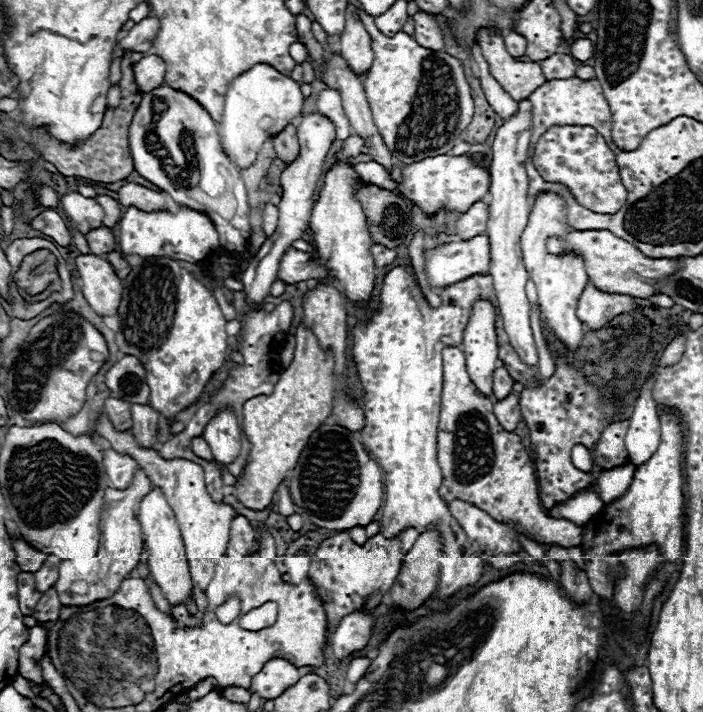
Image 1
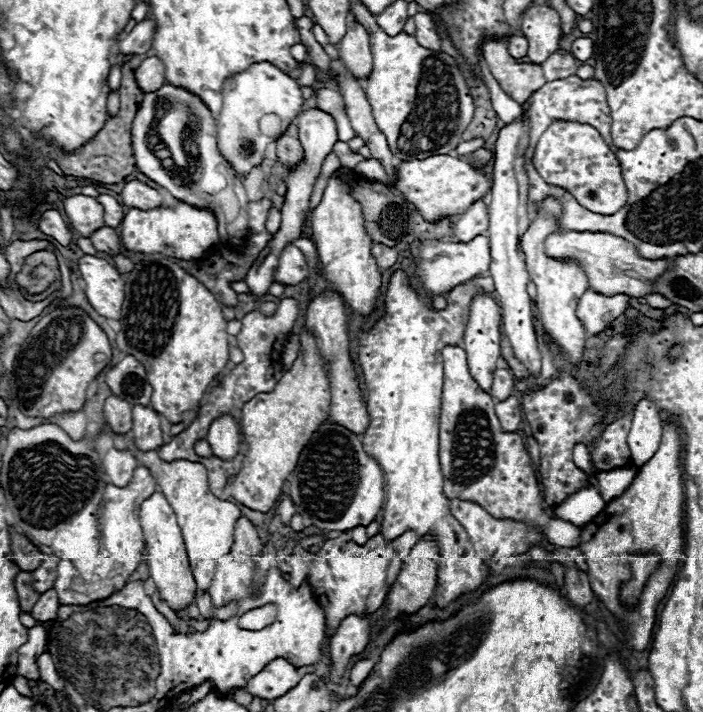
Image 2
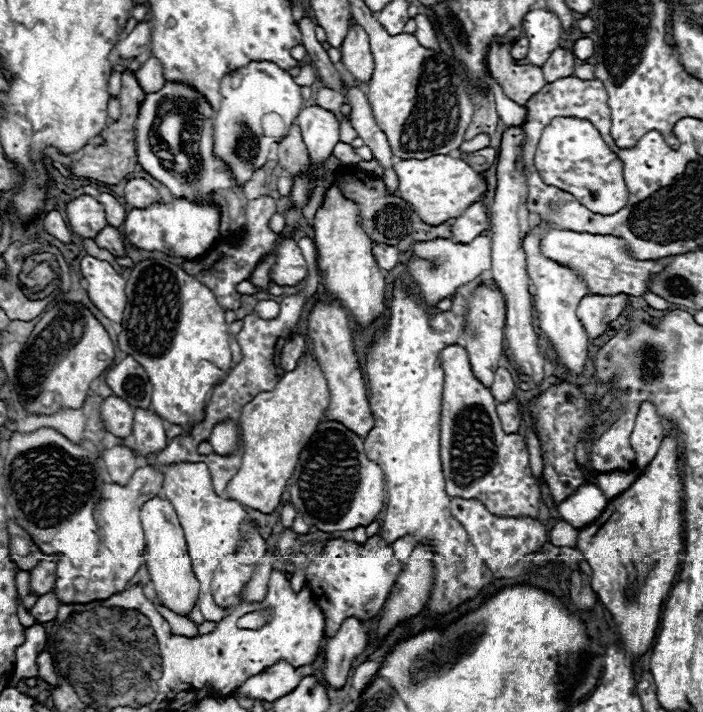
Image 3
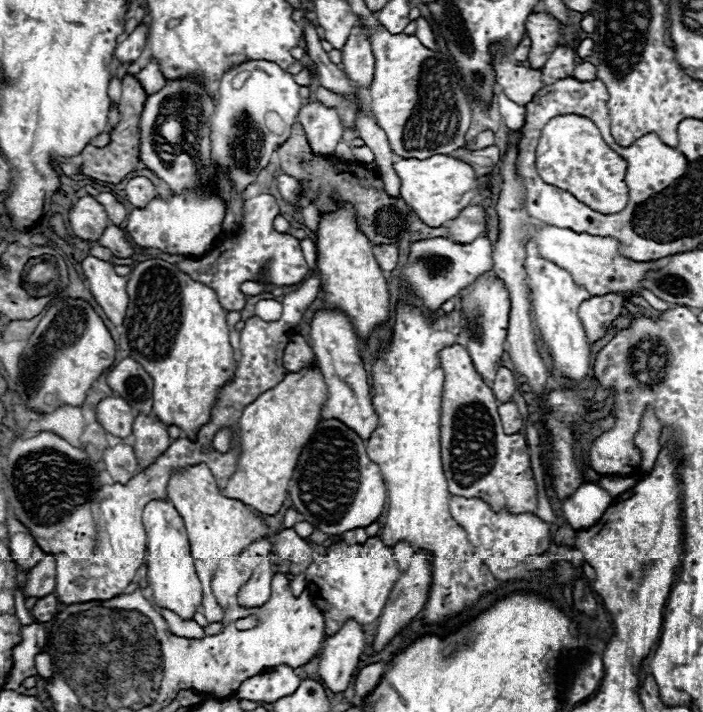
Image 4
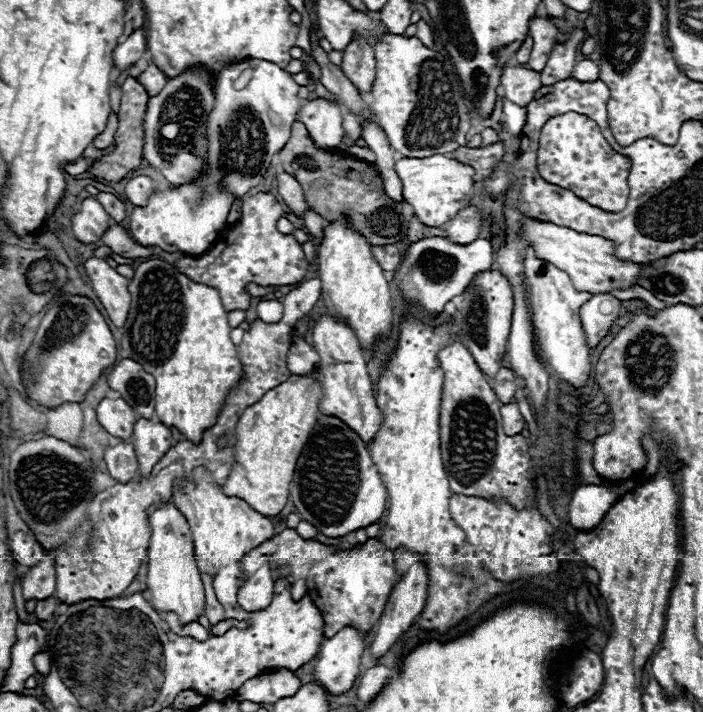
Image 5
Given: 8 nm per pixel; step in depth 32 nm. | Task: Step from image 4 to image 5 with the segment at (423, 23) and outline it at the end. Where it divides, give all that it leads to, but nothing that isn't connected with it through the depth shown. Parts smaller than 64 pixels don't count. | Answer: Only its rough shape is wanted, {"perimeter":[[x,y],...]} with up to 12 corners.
{"perimeter":[[424,20],[418,22],[416,38],[434,48],[432,30]]}

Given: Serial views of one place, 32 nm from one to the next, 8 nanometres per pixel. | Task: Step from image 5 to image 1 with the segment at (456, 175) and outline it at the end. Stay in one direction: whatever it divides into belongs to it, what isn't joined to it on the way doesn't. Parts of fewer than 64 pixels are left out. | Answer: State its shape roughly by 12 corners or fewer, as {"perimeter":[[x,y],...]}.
{"perimeter":[[440,154],[404,166],[398,190],[428,214],[488,194],[486,166]]}

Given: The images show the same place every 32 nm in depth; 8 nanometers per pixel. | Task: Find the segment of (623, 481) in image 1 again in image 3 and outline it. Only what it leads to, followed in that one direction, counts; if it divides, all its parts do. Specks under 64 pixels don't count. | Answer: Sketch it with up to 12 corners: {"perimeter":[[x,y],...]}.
{"perimeter":[[638,472],[598,474],[598,488],[608,500],[620,496]]}

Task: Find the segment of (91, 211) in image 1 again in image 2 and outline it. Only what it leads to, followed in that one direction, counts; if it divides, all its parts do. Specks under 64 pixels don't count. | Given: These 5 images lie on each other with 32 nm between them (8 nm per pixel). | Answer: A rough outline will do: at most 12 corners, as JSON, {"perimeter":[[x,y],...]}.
{"perimeter":[[82,194],[64,198],[64,212],[86,238],[104,226],[104,208]]}

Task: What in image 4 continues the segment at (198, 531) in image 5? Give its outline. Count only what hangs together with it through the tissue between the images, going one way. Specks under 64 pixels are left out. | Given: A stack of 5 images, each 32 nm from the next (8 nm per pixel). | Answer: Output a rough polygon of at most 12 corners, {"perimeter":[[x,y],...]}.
{"perimeter":[[204,464],[172,472],[166,494],[186,526],[202,614],[224,610],[210,588],[224,560],[268,526],[222,496]]}

